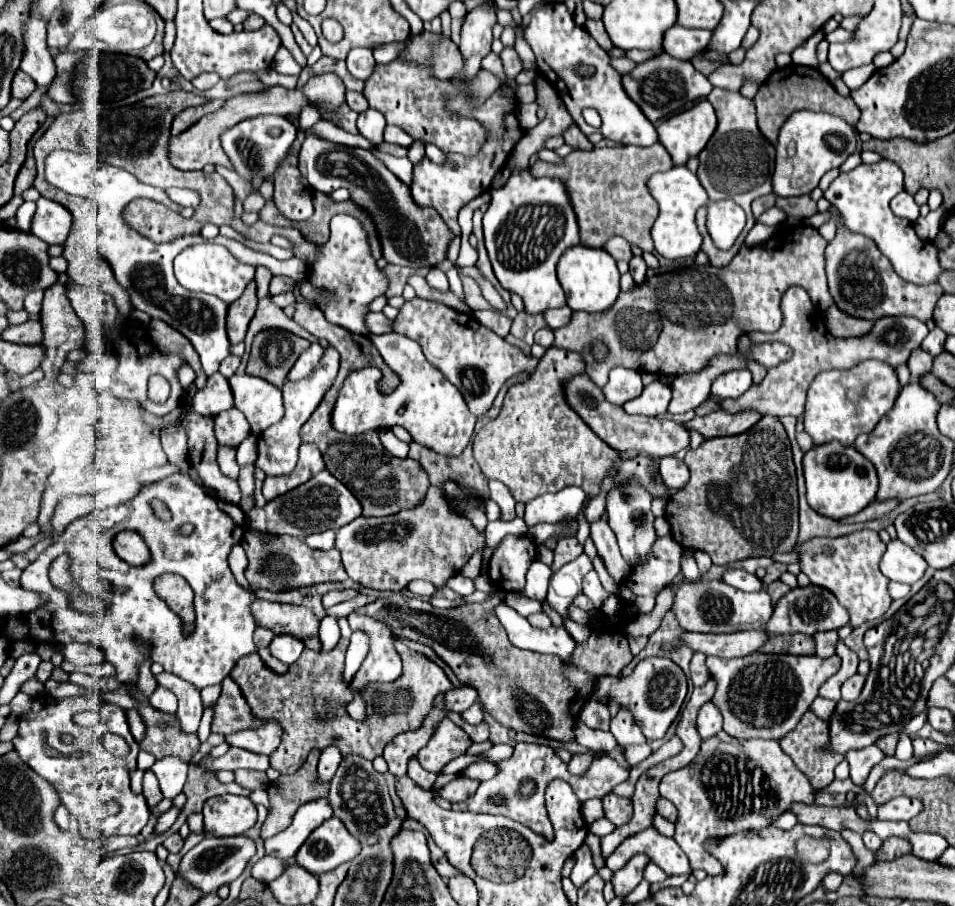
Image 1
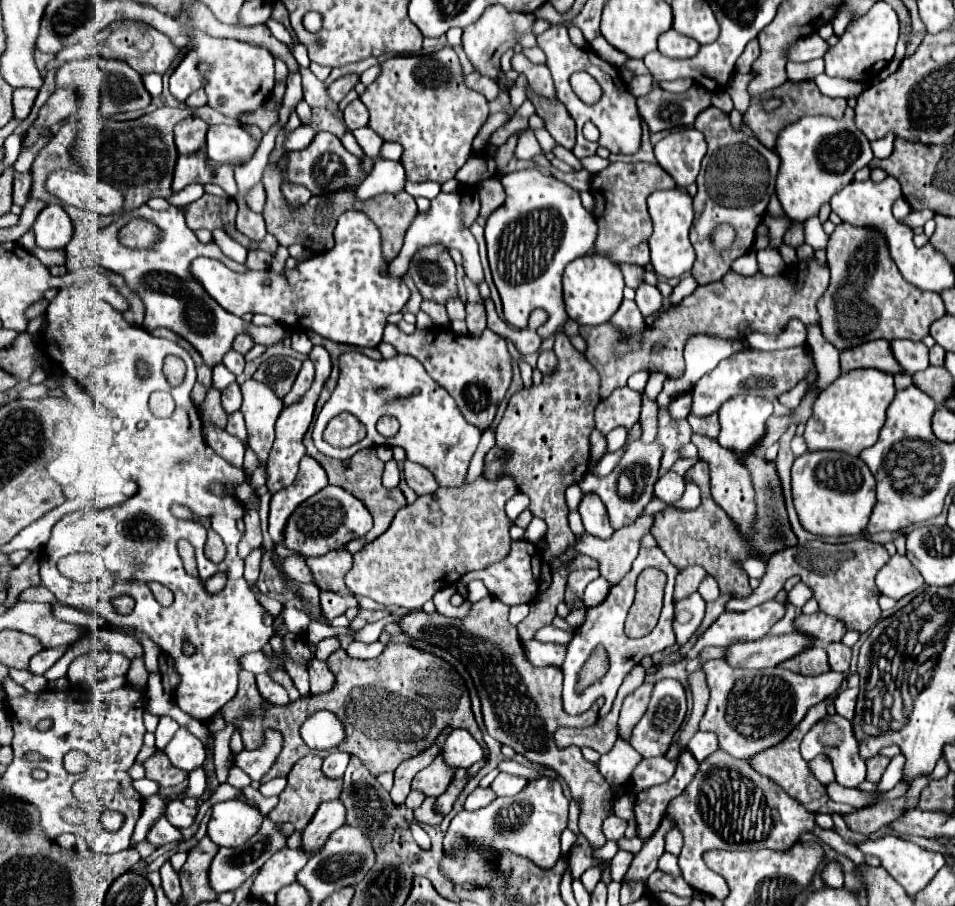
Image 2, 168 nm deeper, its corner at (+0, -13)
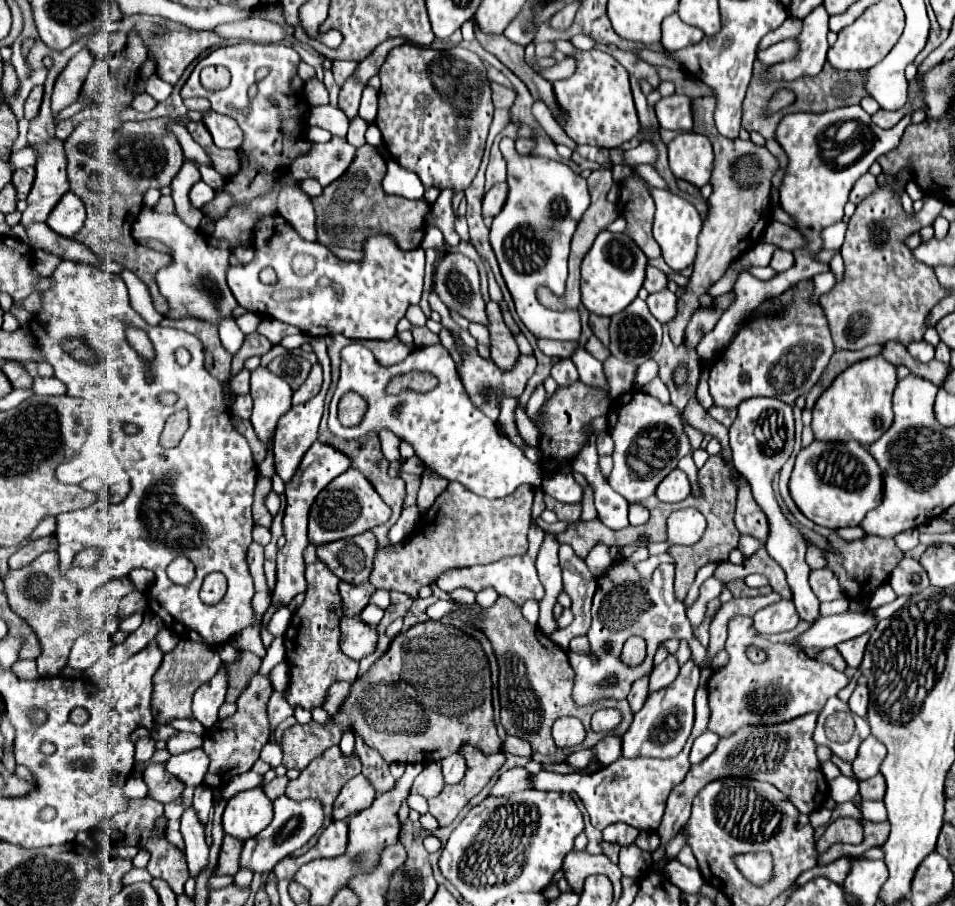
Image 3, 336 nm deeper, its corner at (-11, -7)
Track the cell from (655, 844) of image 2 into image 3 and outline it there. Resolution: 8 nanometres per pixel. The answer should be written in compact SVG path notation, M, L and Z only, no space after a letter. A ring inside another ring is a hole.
M803 714L795 720L773 726L743 726L735 734L721 738L717 748L703 762L691 766L683 784L679 784L675 792L671 792L667 800L667 812L657 830L657 834L661 836L661 844L665 846L677 834L677 830L689 820L691 802L699 794L699 790L719 778L751 778L769 782L775 788L779 788L803 814L811 814L813 810L821 808L823 800L827 798L825 790L829 788L825 788L827 780L823 778L819 760L815 756L815 720L817 714Z

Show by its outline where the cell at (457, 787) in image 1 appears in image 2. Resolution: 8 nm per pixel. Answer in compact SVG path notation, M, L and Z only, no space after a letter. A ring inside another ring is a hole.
M476 788L464 802L464 810L478 810L482 806L488 806L492 800L496 798L496 794L490 788Z

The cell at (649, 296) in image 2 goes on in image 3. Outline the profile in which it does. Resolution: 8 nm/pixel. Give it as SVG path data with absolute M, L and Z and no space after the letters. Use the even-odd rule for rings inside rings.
M657 292L657 294L649 294L647 298L647 306L651 310L651 314L661 322L669 322L671 316L675 316L675 304L677 304L677 296L673 292Z

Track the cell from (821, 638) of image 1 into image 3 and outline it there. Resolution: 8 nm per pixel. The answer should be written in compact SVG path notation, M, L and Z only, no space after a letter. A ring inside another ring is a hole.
M863 634L859 638L853 638L853 640L847 640L843 644L837 646L837 650L841 652L841 656L845 658L847 666L851 668L859 668L861 660L863 660L863 652L865 652L865 646L869 642L869 634Z

